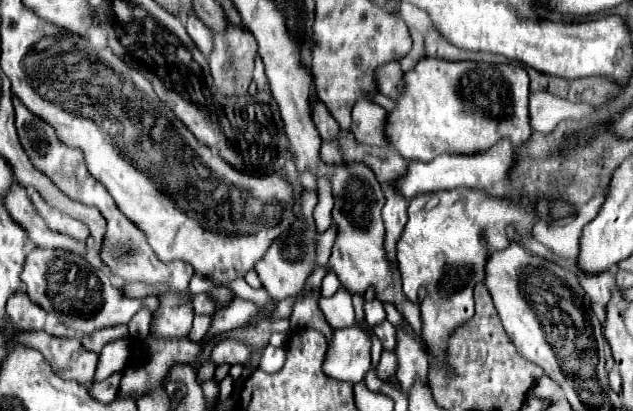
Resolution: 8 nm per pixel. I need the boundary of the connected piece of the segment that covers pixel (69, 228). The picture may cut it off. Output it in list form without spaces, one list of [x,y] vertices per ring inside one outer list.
[[[35,192],[35,194],[31,196],[31,200],[33,200],[37,212],[39,212],[39,214],[45,218],[45,222],[51,226],[51,230],[59,230],[61,234],[69,234],[69,236],[73,236],[73,238],[77,238],[77,240],[85,240],[85,238],[89,236],[89,230],[87,230],[87,226],[85,226],[83,222],[79,222],[79,220],[71,218],[69,214],[63,214],[61,210],[49,206],[49,202],[47,202],[39,192]]]

